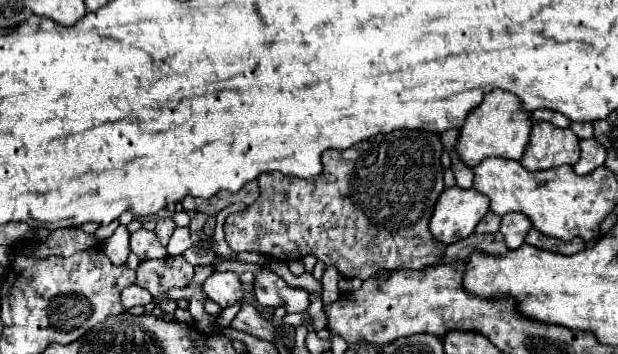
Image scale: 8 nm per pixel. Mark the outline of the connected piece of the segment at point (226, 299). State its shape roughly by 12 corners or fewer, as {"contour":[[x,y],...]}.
{"contour":[[213,273],[203,291],[221,307],[243,299],[237,273]]}

